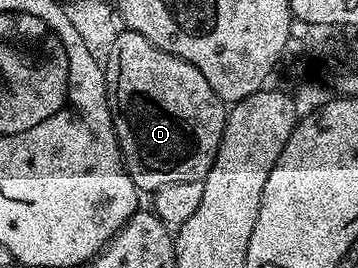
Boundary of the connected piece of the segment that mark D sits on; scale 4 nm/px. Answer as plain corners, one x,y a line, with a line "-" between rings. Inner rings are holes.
129,31
117,34
104,72
118,149
135,187
153,191
172,183
205,181
218,154
228,112
208,87
208,79
192,63
160,51
144,35

